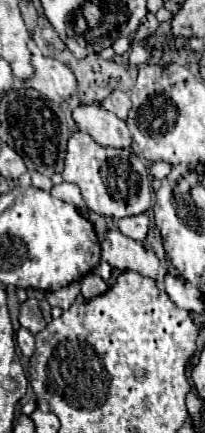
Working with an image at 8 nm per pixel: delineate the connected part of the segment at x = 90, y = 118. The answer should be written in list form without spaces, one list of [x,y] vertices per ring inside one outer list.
[[[81,105],[73,111],[73,119],[81,131],[89,133],[103,147],[131,149],[133,135],[123,119],[101,109],[101,105]]]

